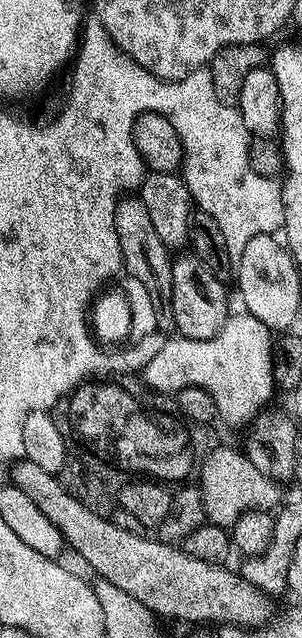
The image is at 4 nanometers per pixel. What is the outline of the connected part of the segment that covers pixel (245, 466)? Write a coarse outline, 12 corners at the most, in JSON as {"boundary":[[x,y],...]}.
{"boundary":[[228,446],[199,463],[211,525],[279,507],[281,483]]}

